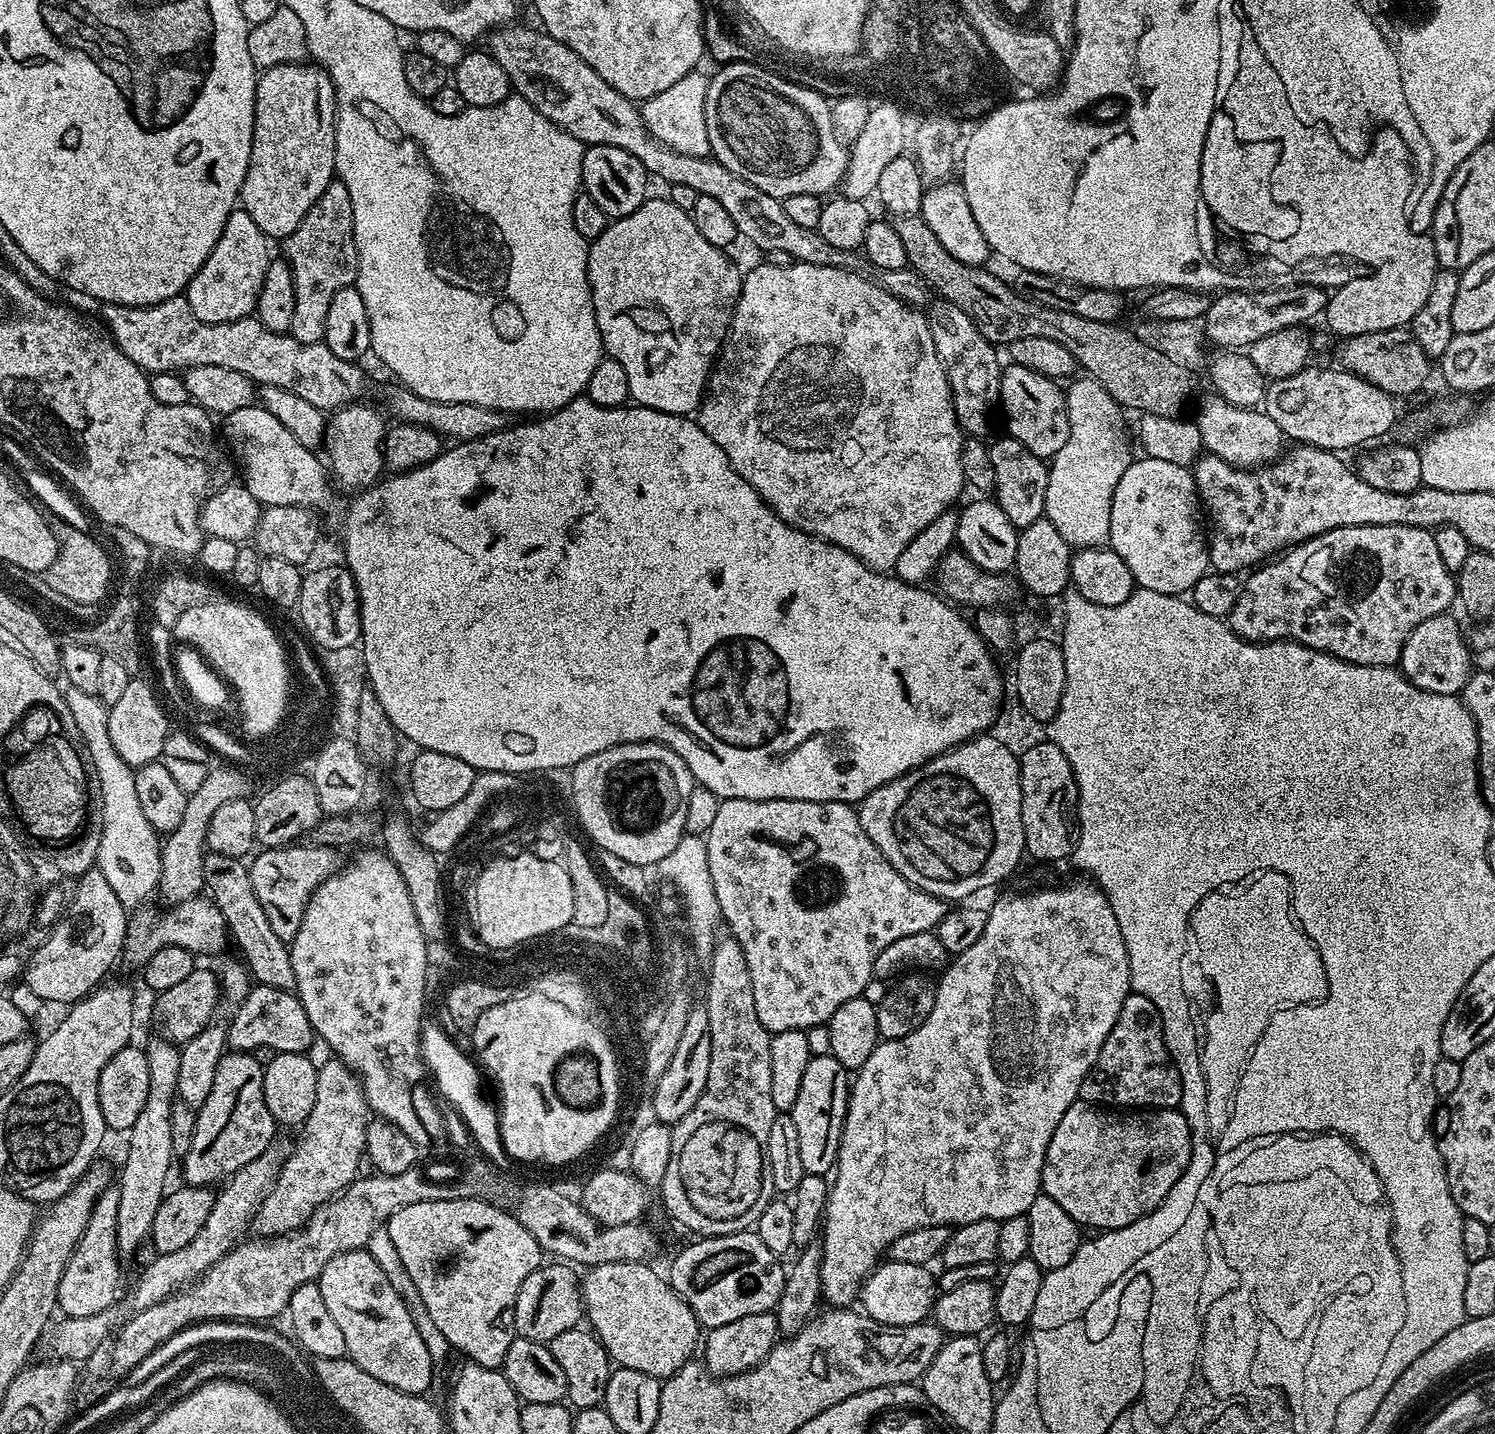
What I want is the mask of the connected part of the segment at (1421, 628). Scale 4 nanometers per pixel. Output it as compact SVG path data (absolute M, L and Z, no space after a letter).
M1445 614L1426 618L1426 622L1414 626L1410 638L1406 638L1406 646L1402 646L1398 668L1411 684L1418 686L1418 690L1430 694L1460 696L1468 677L1474 671L1471 654L1465 633L1464 636L1460 633L1459 622L1452 614Z

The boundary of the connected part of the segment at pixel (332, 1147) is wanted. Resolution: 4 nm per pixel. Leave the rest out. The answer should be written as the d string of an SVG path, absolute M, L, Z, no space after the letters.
M328 1058L316 1069L316 1085L314 1086L314 1106L299 1129L300 1141L295 1141L292 1153L286 1158L278 1178L271 1190L266 1194L262 1206L256 1211L251 1227L256 1228L255 1235L260 1238L275 1238L296 1232L308 1223L322 1205L335 1200L343 1193L345 1188L351 1186L361 1171L360 1160L365 1159L366 1130L370 1119L370 1109L364 1097L364 1088L360 1084L360 1077L348 1068L342 1061Z

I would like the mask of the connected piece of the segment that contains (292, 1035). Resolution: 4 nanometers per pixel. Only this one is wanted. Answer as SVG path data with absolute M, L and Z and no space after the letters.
M256 984L249 987L246 998L235 1009L232 1021L227 1021L229 1049L238 1052L253 1053L258 1046L270 1046L278 1052L309 1051L314 1033L310 1026L310 1018L306 1018L306 1010L302 1006L300 997L295 991L278 990L274 986Z

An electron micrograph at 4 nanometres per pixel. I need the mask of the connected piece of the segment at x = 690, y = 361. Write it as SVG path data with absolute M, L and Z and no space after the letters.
M649 198L642 206L638 206L638 210L634 210L634 214L615 217L609 223L608 228L602 230L598 239L589 243L588 281L592 291L594 314L600 331L600 343L603 351L611 359L617 360L622 370L626 370L626 382L630 382L630 397L639 407L653 408L675 416L688 416L699 409L708 386L708 377L712 374L712 366L716 363L716 358L725 340L728 339L728 330L732 327L732 312L736 308L736 299L740 297L742 272L728 261L728 255L725 249L710 246L710 242L702 238L698 226L694 226L691 215L683 212L678 206L674 206L667 198L661 198L661 200Z

